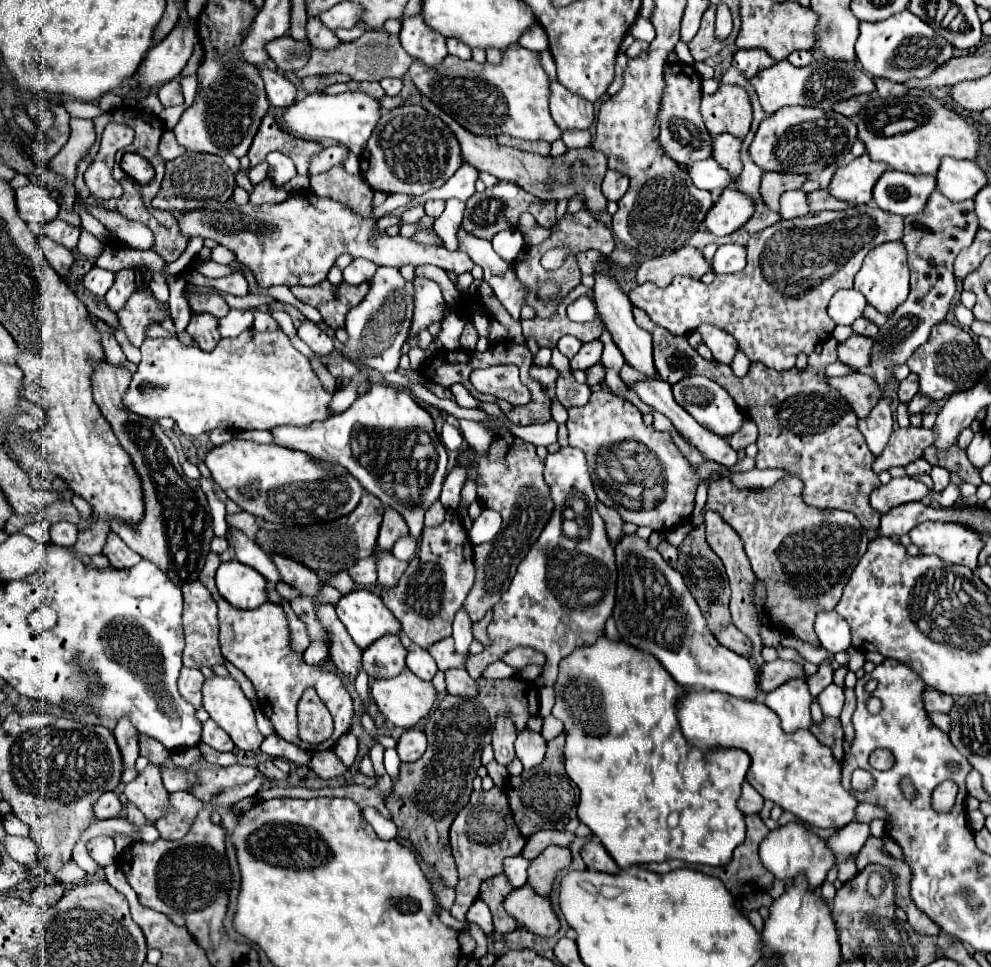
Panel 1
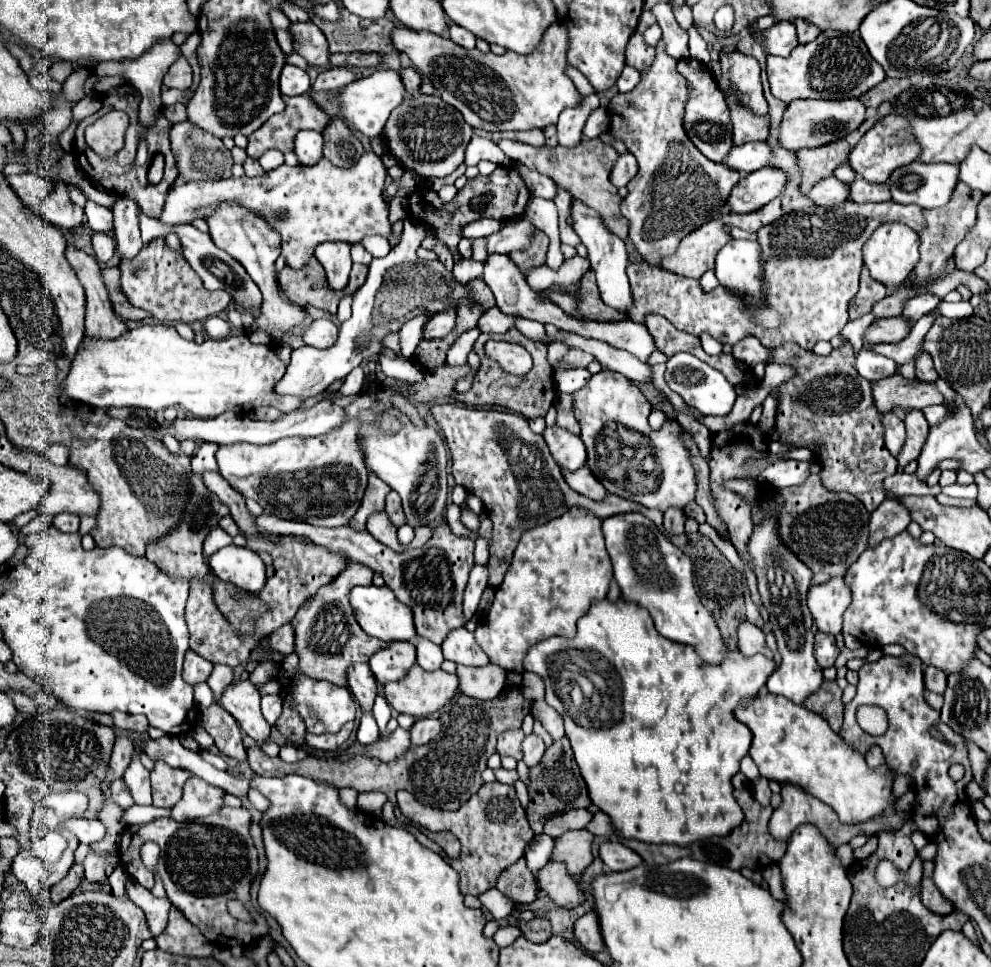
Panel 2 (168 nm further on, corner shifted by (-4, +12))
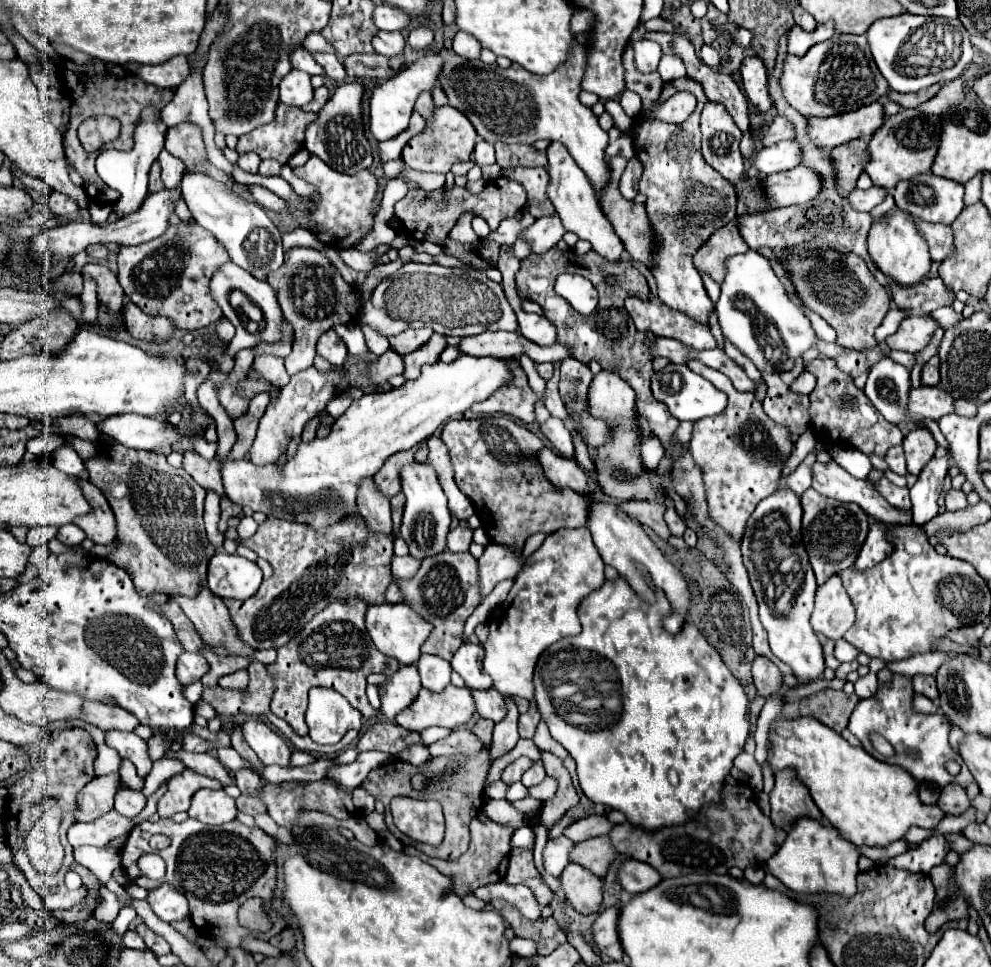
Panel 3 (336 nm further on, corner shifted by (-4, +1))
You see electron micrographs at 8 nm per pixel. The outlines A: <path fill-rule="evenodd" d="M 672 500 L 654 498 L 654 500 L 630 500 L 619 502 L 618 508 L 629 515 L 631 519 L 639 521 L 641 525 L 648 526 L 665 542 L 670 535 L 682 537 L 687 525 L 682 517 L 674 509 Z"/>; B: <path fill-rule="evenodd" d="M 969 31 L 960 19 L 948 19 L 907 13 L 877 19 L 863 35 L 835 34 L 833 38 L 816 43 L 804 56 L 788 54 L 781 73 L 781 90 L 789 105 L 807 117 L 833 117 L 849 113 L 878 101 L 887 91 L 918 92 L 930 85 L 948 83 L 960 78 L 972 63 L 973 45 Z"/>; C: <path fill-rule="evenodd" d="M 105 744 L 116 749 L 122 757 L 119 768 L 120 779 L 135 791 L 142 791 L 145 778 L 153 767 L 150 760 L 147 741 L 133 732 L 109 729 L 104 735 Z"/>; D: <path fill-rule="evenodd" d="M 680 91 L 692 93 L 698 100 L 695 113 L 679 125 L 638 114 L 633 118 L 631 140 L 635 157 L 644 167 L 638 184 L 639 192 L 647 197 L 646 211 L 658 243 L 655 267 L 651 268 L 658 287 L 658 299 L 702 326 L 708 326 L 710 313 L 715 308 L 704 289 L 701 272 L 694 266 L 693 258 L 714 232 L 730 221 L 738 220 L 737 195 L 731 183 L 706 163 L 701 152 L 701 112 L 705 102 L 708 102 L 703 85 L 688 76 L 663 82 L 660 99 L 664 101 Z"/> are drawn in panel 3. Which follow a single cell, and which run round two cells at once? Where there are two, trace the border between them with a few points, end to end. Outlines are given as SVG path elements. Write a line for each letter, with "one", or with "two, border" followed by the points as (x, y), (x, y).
A: two, border (666, 500), (666, 507), (662, 517), (671, 534)
B: two, border (865, 34), (873, 60), (889, 89)
C: two, border (122, 758), (127, 758), (134, 765), (136, 773), (144, 780)
D: one

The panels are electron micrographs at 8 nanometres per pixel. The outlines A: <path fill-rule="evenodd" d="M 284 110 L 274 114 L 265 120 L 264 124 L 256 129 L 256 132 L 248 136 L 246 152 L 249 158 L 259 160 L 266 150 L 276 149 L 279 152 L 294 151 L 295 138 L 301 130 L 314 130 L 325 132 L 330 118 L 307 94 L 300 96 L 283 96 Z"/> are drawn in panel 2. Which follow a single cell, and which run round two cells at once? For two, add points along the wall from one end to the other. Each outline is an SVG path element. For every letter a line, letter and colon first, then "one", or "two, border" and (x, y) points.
A: one

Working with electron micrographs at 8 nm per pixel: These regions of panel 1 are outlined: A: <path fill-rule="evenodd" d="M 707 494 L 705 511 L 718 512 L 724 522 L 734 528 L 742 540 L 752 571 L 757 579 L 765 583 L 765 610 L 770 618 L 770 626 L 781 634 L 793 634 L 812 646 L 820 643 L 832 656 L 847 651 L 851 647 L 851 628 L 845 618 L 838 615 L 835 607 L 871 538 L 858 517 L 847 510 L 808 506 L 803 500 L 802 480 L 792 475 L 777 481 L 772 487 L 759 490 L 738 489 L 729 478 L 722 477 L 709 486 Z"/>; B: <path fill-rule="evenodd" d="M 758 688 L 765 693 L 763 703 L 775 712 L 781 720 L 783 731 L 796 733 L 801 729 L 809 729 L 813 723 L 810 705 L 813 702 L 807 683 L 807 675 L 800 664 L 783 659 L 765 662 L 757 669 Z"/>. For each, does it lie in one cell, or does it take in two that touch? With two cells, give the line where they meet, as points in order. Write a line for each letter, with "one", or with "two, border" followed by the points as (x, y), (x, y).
A: two, border (834, 609), (821, 610), (814, 618), (814, 633), (819, 642)
B: two, border (806, 677), (792, 676), (765, 693)

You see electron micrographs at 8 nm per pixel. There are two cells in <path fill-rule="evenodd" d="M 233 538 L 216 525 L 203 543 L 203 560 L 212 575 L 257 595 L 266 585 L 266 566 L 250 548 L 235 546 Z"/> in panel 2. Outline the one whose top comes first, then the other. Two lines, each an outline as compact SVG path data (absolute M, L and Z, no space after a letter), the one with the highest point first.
M216 525L212 528L211 532L208 534L205 542L203 543L203 560L207 563L212 554L215 554L217 550L225 548L232 544L233 538L222 530L222 527Z
M229 544L212 554L207 565L212 575L251 594L257 595L266 585L266 566L250 548Z

